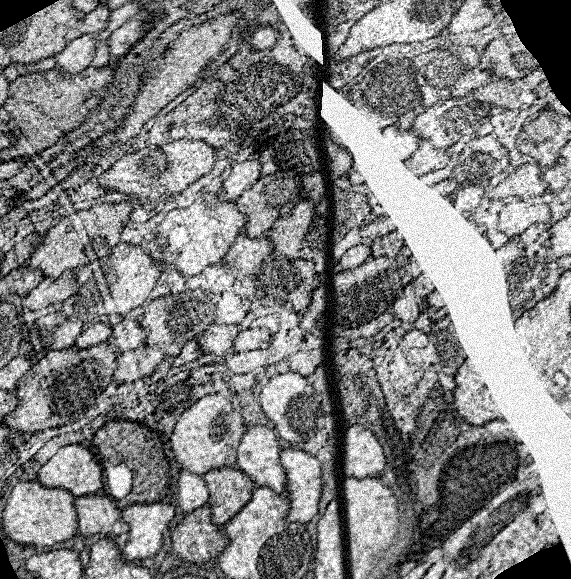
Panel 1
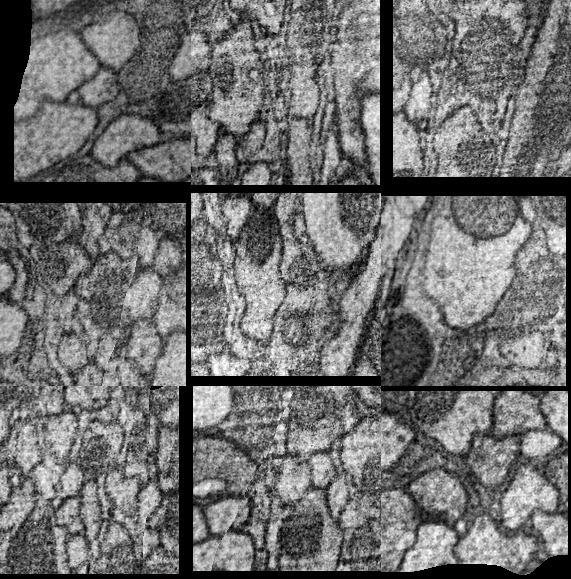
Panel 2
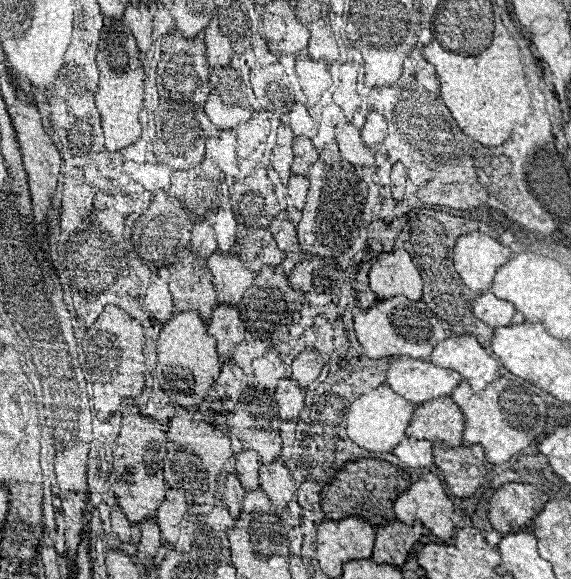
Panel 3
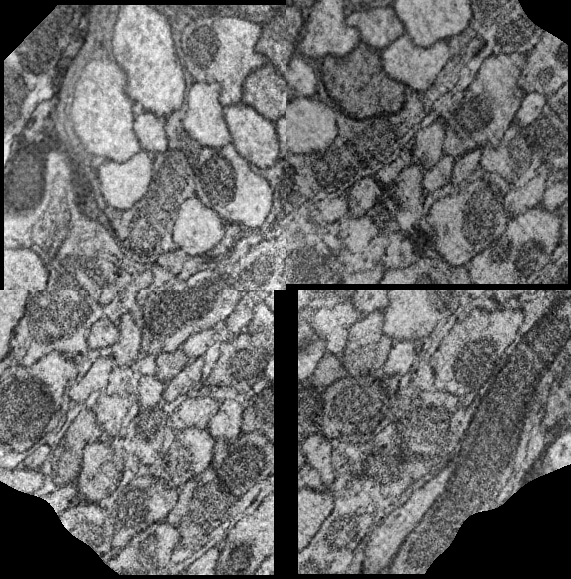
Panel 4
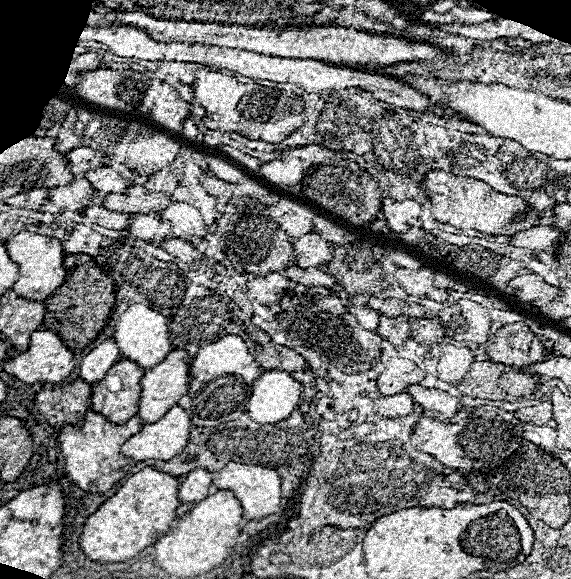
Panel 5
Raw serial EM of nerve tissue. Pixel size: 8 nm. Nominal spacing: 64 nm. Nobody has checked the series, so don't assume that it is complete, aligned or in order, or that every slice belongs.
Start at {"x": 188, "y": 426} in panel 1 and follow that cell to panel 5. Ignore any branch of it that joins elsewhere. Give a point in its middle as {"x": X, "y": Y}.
{"x": 140, "y": 333}

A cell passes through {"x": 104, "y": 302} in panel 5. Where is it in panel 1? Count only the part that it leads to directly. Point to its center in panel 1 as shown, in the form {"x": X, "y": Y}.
{"x": 116, "y": 442}

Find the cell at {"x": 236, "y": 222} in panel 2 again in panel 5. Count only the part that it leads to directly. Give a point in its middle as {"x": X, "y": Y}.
{"x": 542, "y": 237}

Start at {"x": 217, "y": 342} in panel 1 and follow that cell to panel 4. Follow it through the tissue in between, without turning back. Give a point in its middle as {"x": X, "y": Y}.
{"x": 362, "y": 195}

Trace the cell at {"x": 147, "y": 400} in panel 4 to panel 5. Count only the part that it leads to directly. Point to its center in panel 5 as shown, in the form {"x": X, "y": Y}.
{"x": 427, "y": 331}

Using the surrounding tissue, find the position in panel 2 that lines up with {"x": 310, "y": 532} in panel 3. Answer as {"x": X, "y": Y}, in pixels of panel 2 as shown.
{"x": 258, "y": 540}

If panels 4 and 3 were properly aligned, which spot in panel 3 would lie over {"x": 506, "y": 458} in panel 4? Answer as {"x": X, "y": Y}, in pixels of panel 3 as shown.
{"x": 14, "y": 309}

